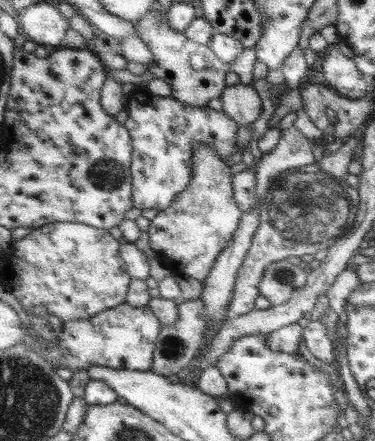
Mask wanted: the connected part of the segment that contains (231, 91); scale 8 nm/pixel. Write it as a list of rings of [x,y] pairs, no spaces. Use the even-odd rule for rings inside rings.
[[[241,83],[228,86],[220,96],[222,111],[238,126],[253,123],[262,112],[262,100],[255,88]]]

